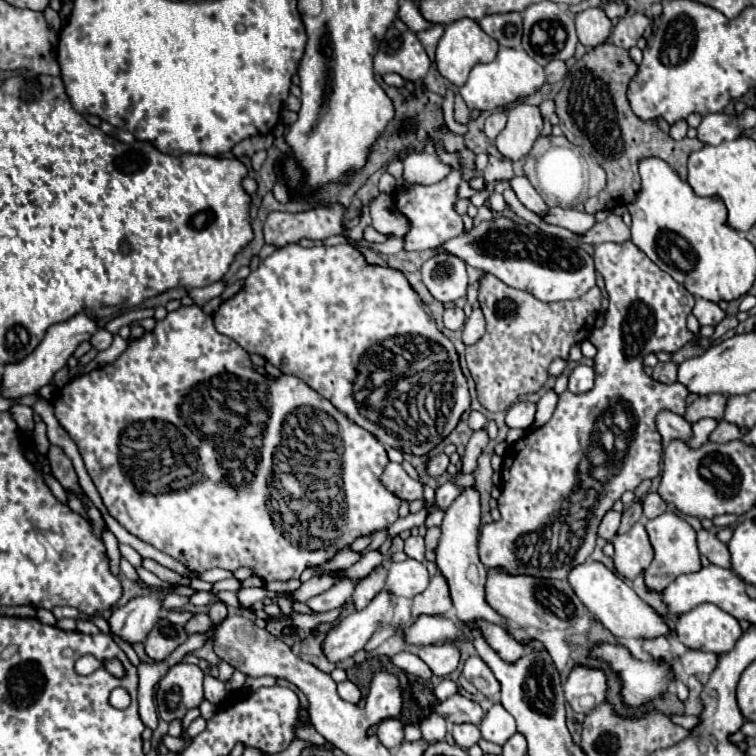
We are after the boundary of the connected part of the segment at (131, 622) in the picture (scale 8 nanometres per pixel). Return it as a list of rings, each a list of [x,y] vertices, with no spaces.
[[[148,590],[146,596],[130,600],[126,606],[112,612],[110,628],[120,634],[126,642],[144,642],[148,632],[160,620],[164,594],[158,590]]]

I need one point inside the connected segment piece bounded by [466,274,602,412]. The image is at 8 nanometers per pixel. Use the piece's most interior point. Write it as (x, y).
(523, 335)

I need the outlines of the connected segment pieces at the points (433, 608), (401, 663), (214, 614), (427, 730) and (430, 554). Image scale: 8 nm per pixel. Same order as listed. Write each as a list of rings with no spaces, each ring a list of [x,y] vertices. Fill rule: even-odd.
[[[438,572],[436,576],[432,576],[430,586],[424,592],[420,592],[418,596],[414,596],[412,616],[448,614],[450,610],[452,610],[452,600],[450,600],[448,584],[446,584],[446,578]]]
[[[398,652],[396,656],[390,658],[390,662],[396,668],[400,668],[400,670],[404,670],[404,672],[416,676],[416,678],[422,678],[422,680],[430,680],[432,678],[430,668],[426,668],[426,664],[422,664],[422,660],[418,660],[418,656],[412,654],[412,652]]]
[[[216,600],[214,604],[210,604],[210,618],[212,618],[212,622],[222,622],[226,616],[228,616],[228,610],[226,610],[224,602]]]
[[[432,712],[426,720],[420,722],[420,728],[422,728],[422,738],[426,742],[438,742],[438,740],[444,740],[446,732],[448,732],[448,724],[442,716],[438,716],[436,712]]]
[[[440,528],[426,530],[426,560],[436,560],[436,546],[440,540]]]

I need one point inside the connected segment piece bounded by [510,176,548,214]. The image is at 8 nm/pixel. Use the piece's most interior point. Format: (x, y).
(526, 194)

